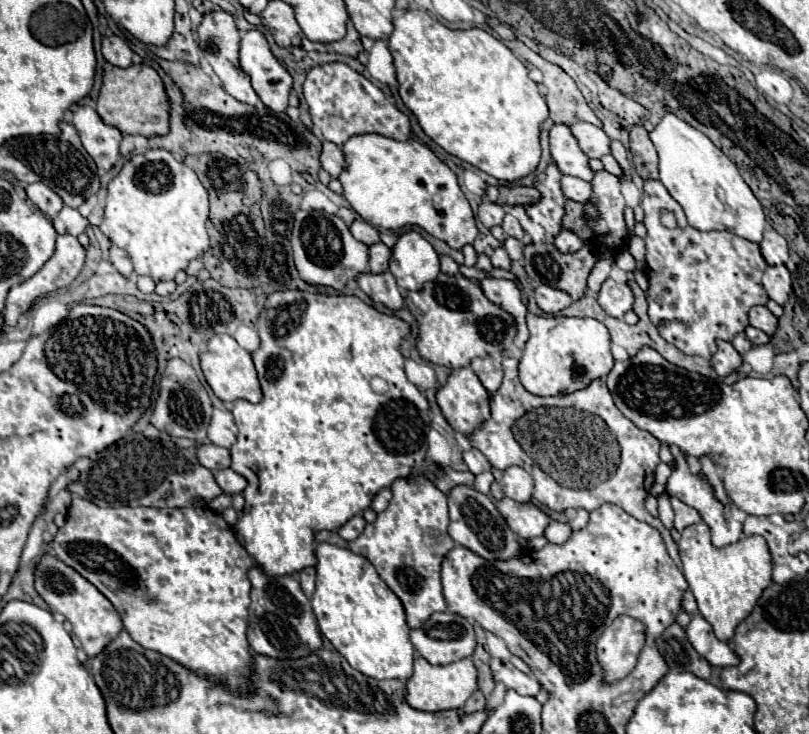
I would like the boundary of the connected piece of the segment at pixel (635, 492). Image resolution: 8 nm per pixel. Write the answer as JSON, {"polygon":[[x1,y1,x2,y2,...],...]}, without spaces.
{"polygon":[[506,357,502,365,504,365,504,381,490,401,490,419,486,419,480,427,476,427,470,435,466,435,472,447,480,449,488,457,490,465,498,471,506,471,510,465,518,465,526,469,534,479,532,499,550,511,562,513,568,507,594,511,604,503,614,503,622,507,626,513,630,513,638,521,644,521,656,527,666,543,668,555,678,567,682,567,678,547,672,541,670,531,662,525,660,519,652,517,644,507,644,499,648,497,650,487,654,483,654,469,660,463,658,441,654,441,650,433,638,429,632,421,626,421,626,417,622,417,622,413,618,411,618,407,614,405,610,397,610,391,606,389,606,383,602,383,600,379,592,381,590,387,572,395,534,397,526,393,526,389,522,387,518,379,518,361]]}

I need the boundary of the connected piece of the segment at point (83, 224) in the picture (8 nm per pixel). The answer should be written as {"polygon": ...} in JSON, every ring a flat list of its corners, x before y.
{"polygon":[[64,207,64,209,52,219,52,225,54,225,56,233,80,235,80,233,84,233,84,229,88,227,88,221,86,221,76,209]]}

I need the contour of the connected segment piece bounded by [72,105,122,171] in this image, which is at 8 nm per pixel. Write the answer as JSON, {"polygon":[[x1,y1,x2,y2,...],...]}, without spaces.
{"polygon":[[82,105,74,111,72,123,82,139,84,149,96,161,98,169,106,169,106,171,112,169,120,157,118,147,122,141,122,133,114,127,104,125,98,113,88,105]]}

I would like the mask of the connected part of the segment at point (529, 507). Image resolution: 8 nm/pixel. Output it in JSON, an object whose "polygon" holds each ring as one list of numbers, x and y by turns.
{"polygon":[[502,497,500,501,492,499,500,515,506,519,508,527,522,539,534,539,540,537,548,525,548,515,536,507,534,503,518,503,510,501,508,497]]}

